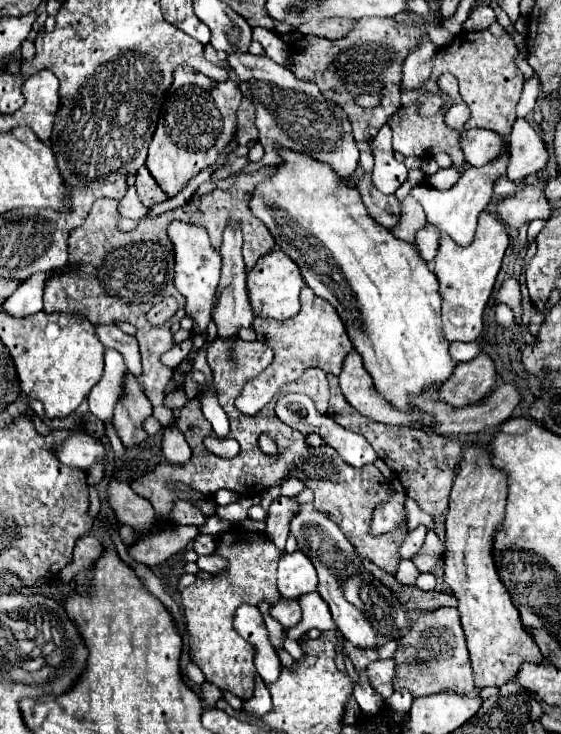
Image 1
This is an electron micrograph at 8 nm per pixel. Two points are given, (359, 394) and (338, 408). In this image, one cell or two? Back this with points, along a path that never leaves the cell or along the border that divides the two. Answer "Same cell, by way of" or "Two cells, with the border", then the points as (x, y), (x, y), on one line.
Two cells, with the border (338, 377), (338, 383), (344, 399), (365, 418), (383, 424), (408, 427), (413, 425)

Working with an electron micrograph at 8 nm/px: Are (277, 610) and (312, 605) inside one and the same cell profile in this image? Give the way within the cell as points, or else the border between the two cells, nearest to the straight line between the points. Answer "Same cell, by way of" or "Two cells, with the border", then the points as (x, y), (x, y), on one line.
Two cells, with the border (289, 630), (293, 628), (293, 626), (299, 624), (302, 618), (302, 608), (299, 604), (298, 599)

